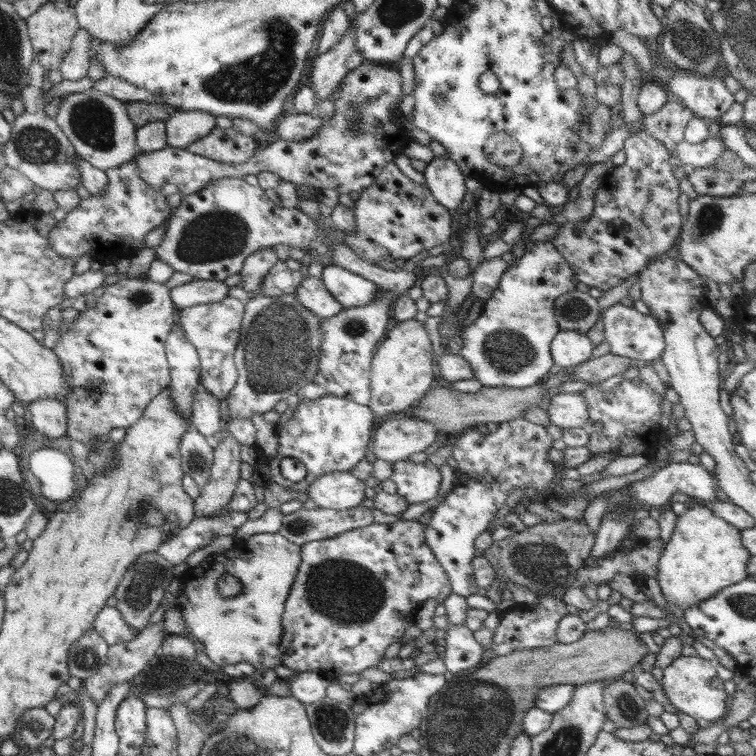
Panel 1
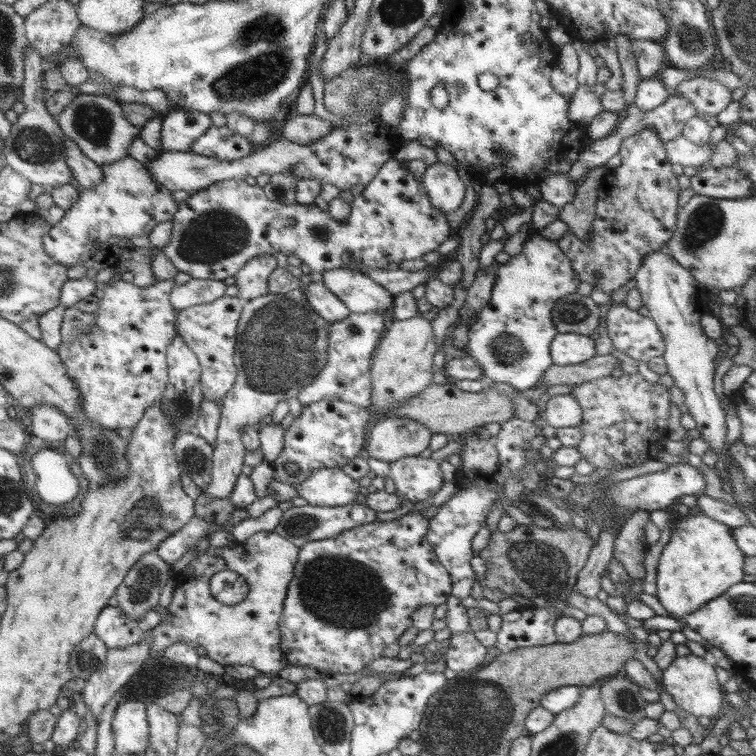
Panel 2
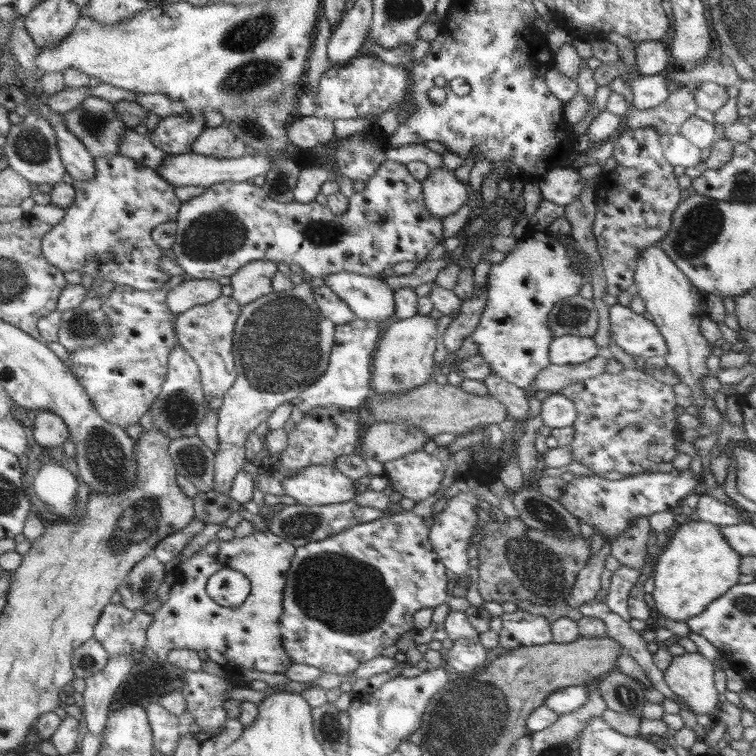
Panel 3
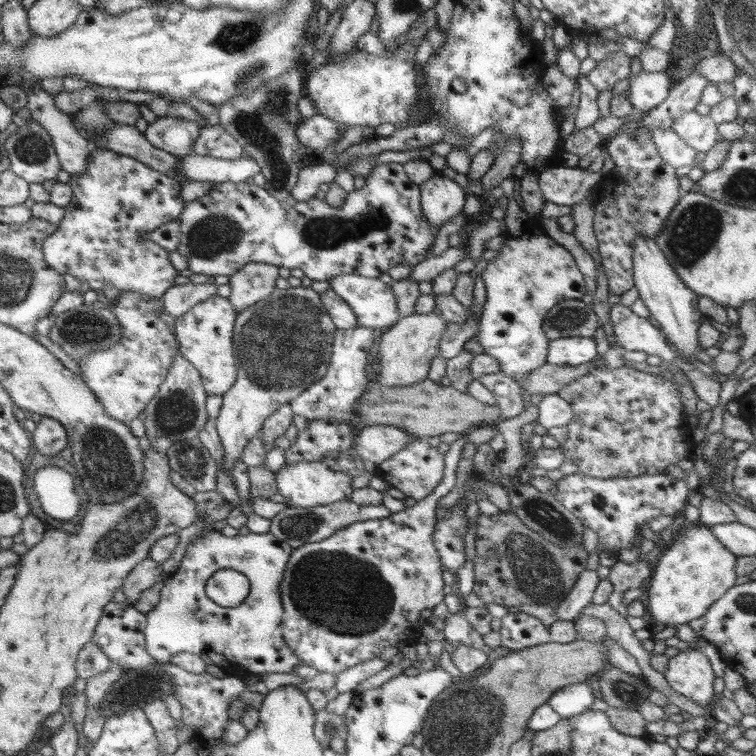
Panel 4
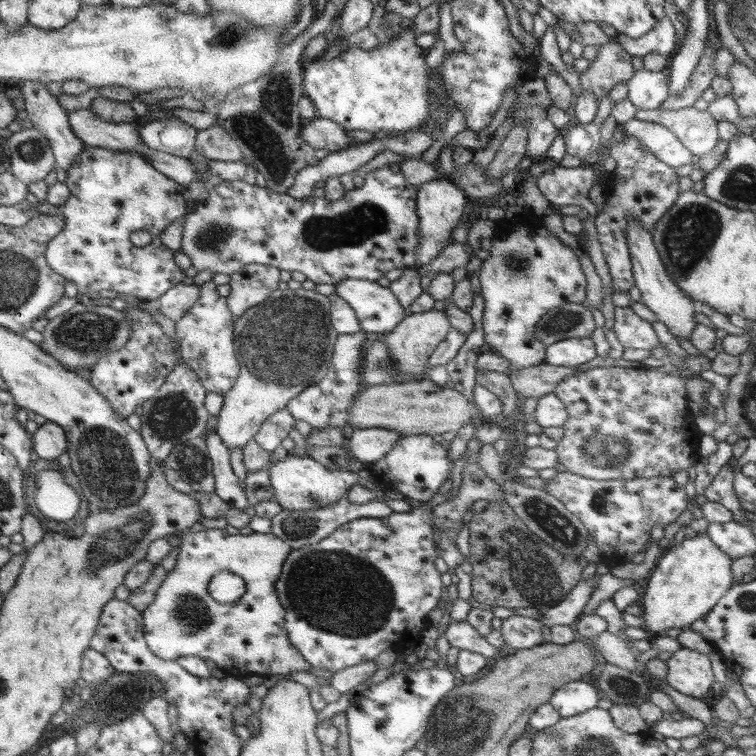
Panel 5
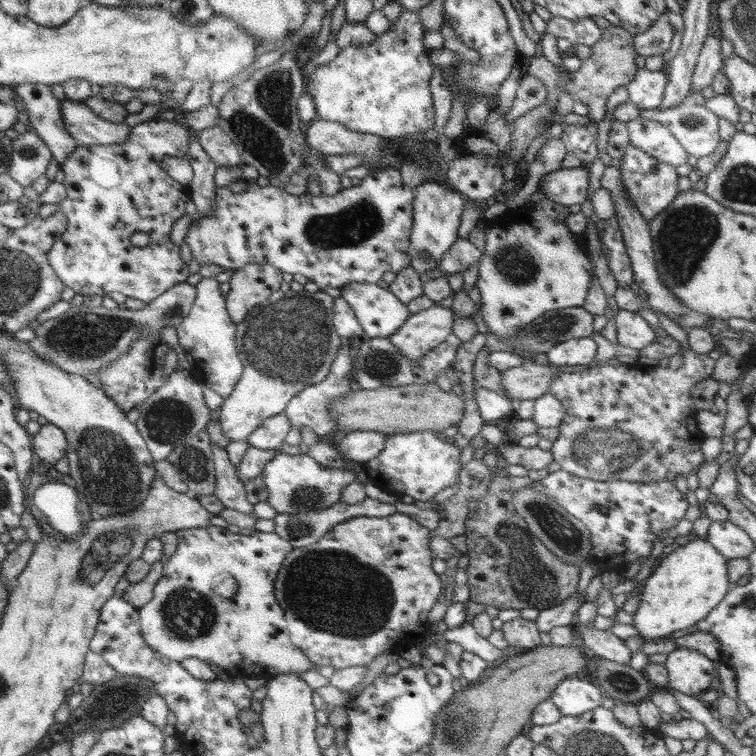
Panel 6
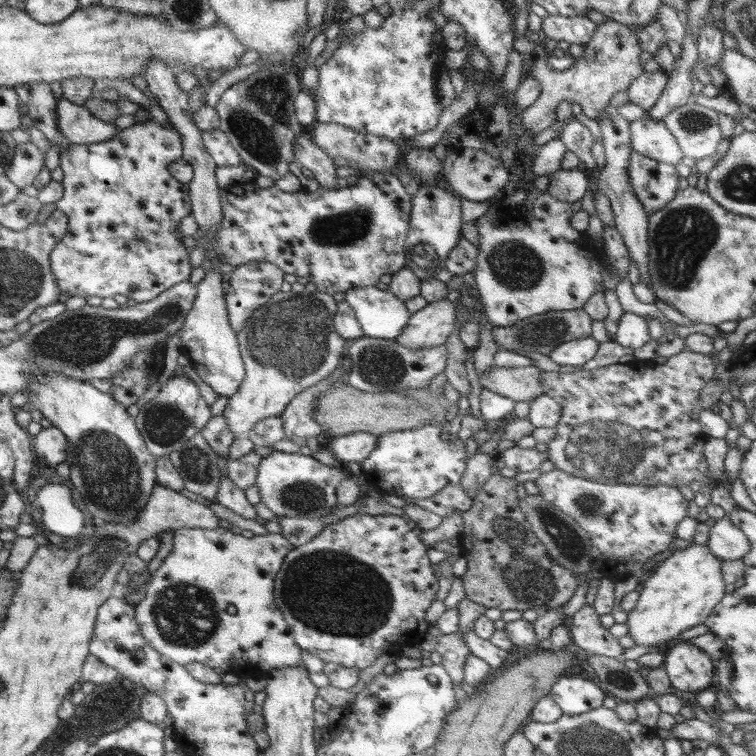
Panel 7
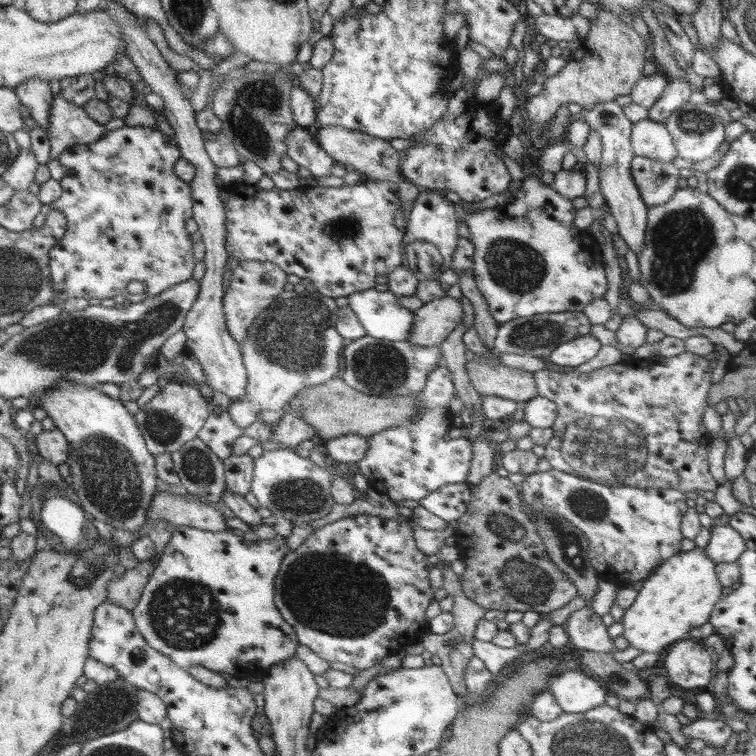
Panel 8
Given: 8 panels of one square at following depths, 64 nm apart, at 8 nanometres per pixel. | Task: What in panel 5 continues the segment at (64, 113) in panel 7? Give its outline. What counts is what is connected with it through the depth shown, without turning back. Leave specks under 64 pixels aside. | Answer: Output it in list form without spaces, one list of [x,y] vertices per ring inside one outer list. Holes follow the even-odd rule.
[[[90,109],[72,110],[68,111],[67,114],[72,132],[74,132],[74,134],[76,134],[76,136],[78,136],[86,145],[124,151],[142,149],[142,153],[146,153],[146,161],[150,161],[150,165],[154,166],[156,170],[162,171],[162,174],[166,174],[168,178],[171,178],[174,182],[178,182],[178,184],[182,185],[184,188],[195,180],[195,168],[189,159],[180,158],[179,156],[166,152],[156,152],[156,150],[146,148],[146,144],[140,140],[140,134],[138,134],[138,123],[106,122]]]

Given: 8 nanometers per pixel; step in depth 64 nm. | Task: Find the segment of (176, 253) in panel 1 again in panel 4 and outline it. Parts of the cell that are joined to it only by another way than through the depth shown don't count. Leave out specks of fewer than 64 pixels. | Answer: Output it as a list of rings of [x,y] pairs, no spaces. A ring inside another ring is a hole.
[[[381,163],[377,164],[368,176],[365,178],[365,185],[358,189],[354,189],[347,194],[344,203],[340,207],[331,207],[325,200],[318,199],[314,197],[308,201],[296,200],[292,195],[286,200],[274,198],[274,195],[268,193],[268,190],[264,187],[258,186],[255,183],[244,182],[221,182],[214,183],[214,186],[210,188],[206,196],[202,198],[196,198],[196,200],[191,200],[186,202],[182,214],[180,214],[180,235],[179,235],[179,245],[176,250],[185,256],[189,264],[189,269],[192,270],[194,274],[206,274],[209,277],[216,277],[218,275],[230,276],[234,274],[237,270],[240,270],[245,264],[262,262],[270,264],[272,266],[277,266],[278,268],[298,268],[302,270],[305,276],[316,282],[320,280],[332,280],[334,276],[340,276],[340,274],[356,274],[358,276],[364,276],[366,278],[379,278],[384,272],[388,272],[393,266],[398,266],[398,264],[406,264],[411,268],[422,262],[428,255],[428,247],[433,248],[438,230],[434,230],[426,218],[421,202],[420,202],[420,188],[418,184],[414,184],[403,168],[403,164],[400,163]]]

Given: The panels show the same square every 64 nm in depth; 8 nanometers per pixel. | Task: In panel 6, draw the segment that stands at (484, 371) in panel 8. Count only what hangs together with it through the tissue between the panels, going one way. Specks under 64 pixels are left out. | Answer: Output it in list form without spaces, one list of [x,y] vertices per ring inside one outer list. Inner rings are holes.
[[[532,360],[523,366],[512,367],[499,372],[502,389],[514,400],[535,400],[548,392],[551,379],[558,370],[540,366]]]

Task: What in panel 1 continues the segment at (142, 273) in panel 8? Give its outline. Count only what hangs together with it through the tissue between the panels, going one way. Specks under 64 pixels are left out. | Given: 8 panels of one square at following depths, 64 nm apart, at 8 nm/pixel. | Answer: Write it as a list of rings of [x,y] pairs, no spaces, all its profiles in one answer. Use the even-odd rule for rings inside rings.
[[[172,110],[170,117],[164,123],[166,126],[166,142],[168,142],[168,146],[186,149],[190,143],[204,138],[216,127],[216,117],[200,111]],[[126,161],[114,169],[106,169],[108,183],[104,193],[81,199],[66,218],[49,231],[48,244],[60,258],[75,260],[90,254],[96,262],[113,263],[123,256],[133,257],[144,246],[144,236],[166,223],[174,209],[166,202],[166,195],[138,177],[138,165]]]

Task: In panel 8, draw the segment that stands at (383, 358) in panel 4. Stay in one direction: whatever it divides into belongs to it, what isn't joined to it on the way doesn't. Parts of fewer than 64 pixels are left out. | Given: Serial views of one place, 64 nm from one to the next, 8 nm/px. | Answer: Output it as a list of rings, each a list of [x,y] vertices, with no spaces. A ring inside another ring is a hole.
[[[447,294],[442,295],[440,299],[424,303],[418,312],[415,312],[411,336],[406,342],[438,347],[463,318],[462,304],[456,298],[450,298]]]

